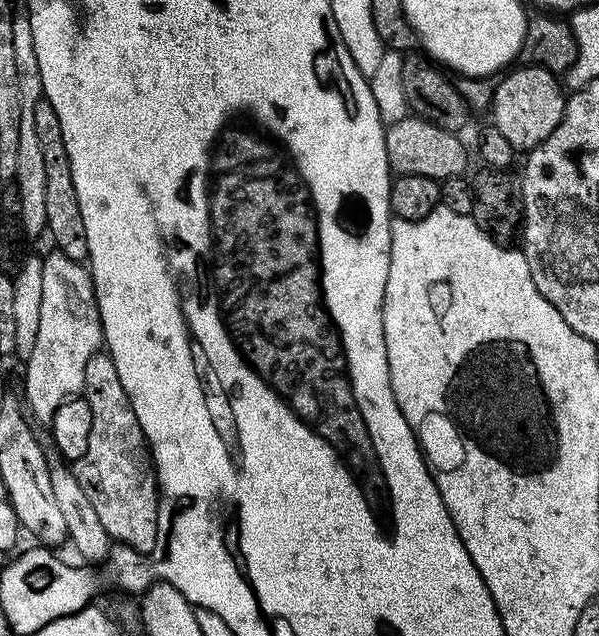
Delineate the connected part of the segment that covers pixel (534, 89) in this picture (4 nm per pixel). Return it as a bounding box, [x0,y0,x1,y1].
[491,64,567,151]

